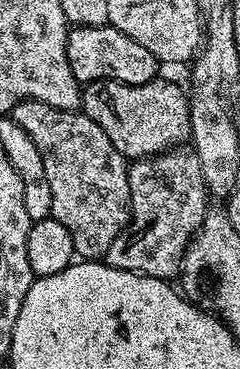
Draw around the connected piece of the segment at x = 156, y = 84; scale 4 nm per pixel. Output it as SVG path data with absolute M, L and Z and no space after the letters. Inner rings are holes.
M155 78L147 84L121 84L115 80L97 80L82 88L81 111L85 112L108 138L112 138L112 146L120 150L127 158L156 156L159 152L168 152L172 148L185 145L191 139L190 134L190 101L187 93L182 92L170 80Z

